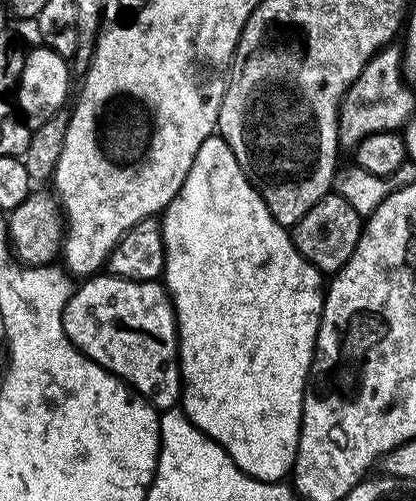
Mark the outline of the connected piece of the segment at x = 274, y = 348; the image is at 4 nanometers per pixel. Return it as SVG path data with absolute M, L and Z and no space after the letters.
M213 134L209 138L205 138L205 142L201 142L201 146L197 150L197 154L193 158L193 166L189 170L189 174L185 178L185 182L181 186L181 190L173 198L173 202L169 202L169 206L163 209L161 213L161 223L163 225L163 249L165 250L165 262L163 263L163 274L161 277L162 283L165 285L167 293L171 295L171 304L175 307L175 321L179 327L179 369L183 375L183 395L181 397L181 410L187 415L195 427L200 428L202 432L209 437L213 442L226 450L229 458L233 458L235 465L245 474L249 474L258 480L269 480L279 482L284 479L283 476L292 471L295 467L295 455L297 454L297 446L299 445L299 431L301 430L301 422L303 421L303 394L309 387L309 377L311 375L311 361L315 358L315 343L317 342L317 330L319 329L319 319L323 313L323 297L325 295L325 276L318 268L314 266L302 256L297 250L292 233L288 231L284 225L279 224L270 214L269 206L265 206L265 202L261 198L259 189L252 184L251 179L244 174L241 166L237 162L237 158L233 154L233 150L225 143L223 137L218 134Z

